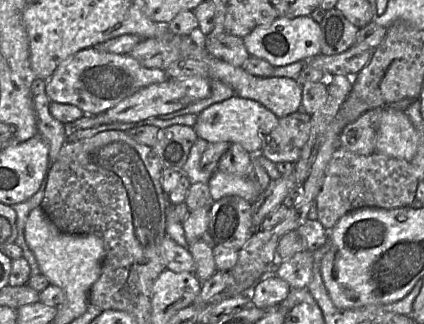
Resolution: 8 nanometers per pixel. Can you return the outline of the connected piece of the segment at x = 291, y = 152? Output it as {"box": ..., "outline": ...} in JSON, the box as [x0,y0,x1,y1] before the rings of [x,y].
{"box":[262,109,311,163],"outline":[[[302,109],[290,115],[281,117],[278,125],[267,136],[262,152],[274,163],[291,162],[296,163],[301,154],[302,147],[307,142],[311,130],[311,115]]]}

